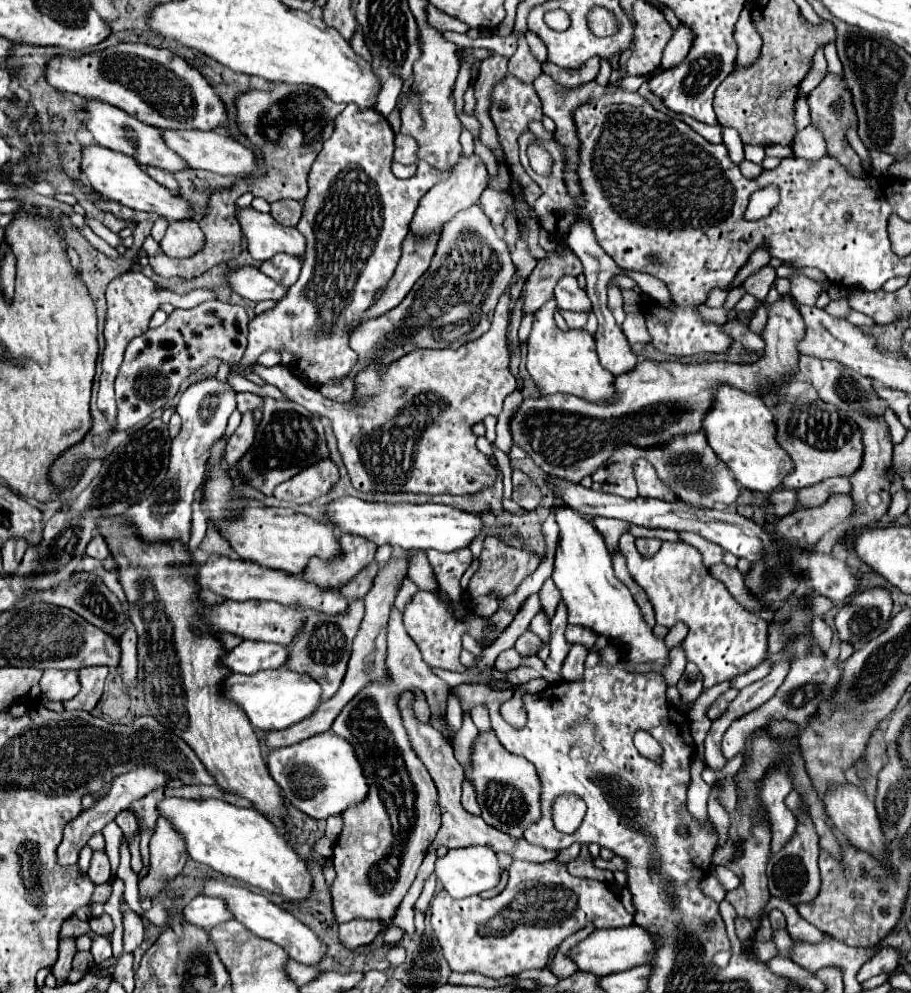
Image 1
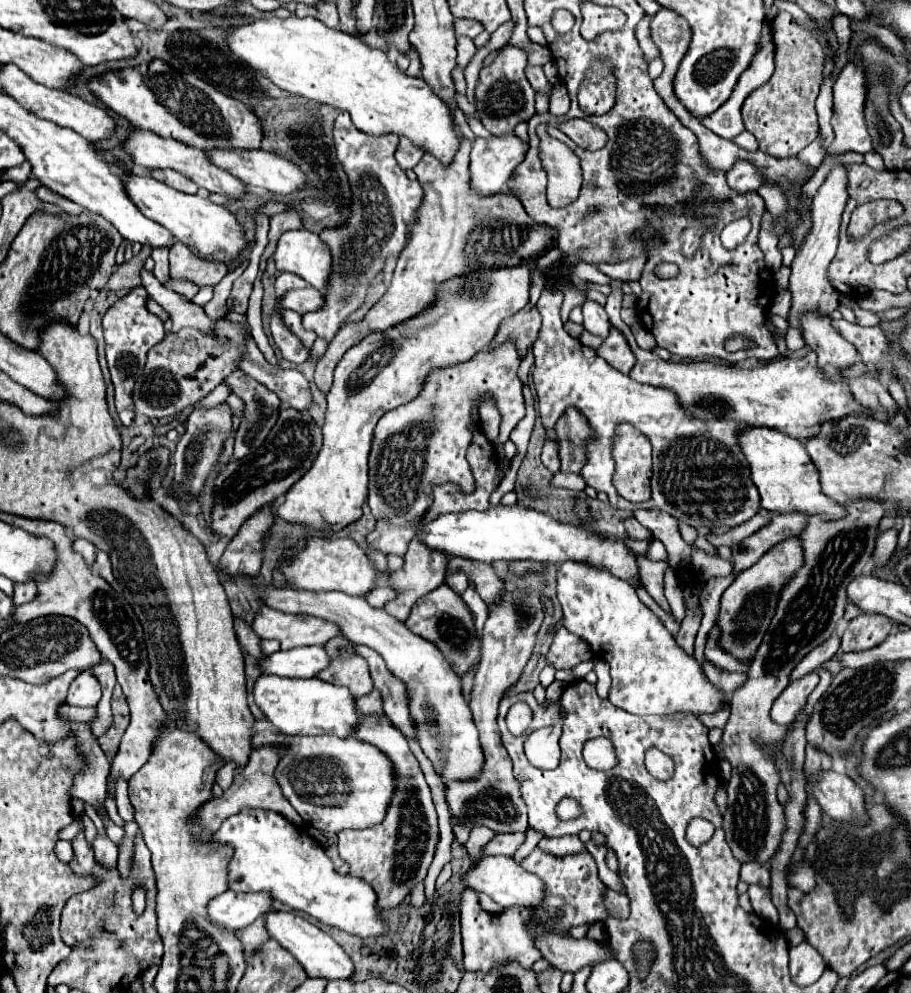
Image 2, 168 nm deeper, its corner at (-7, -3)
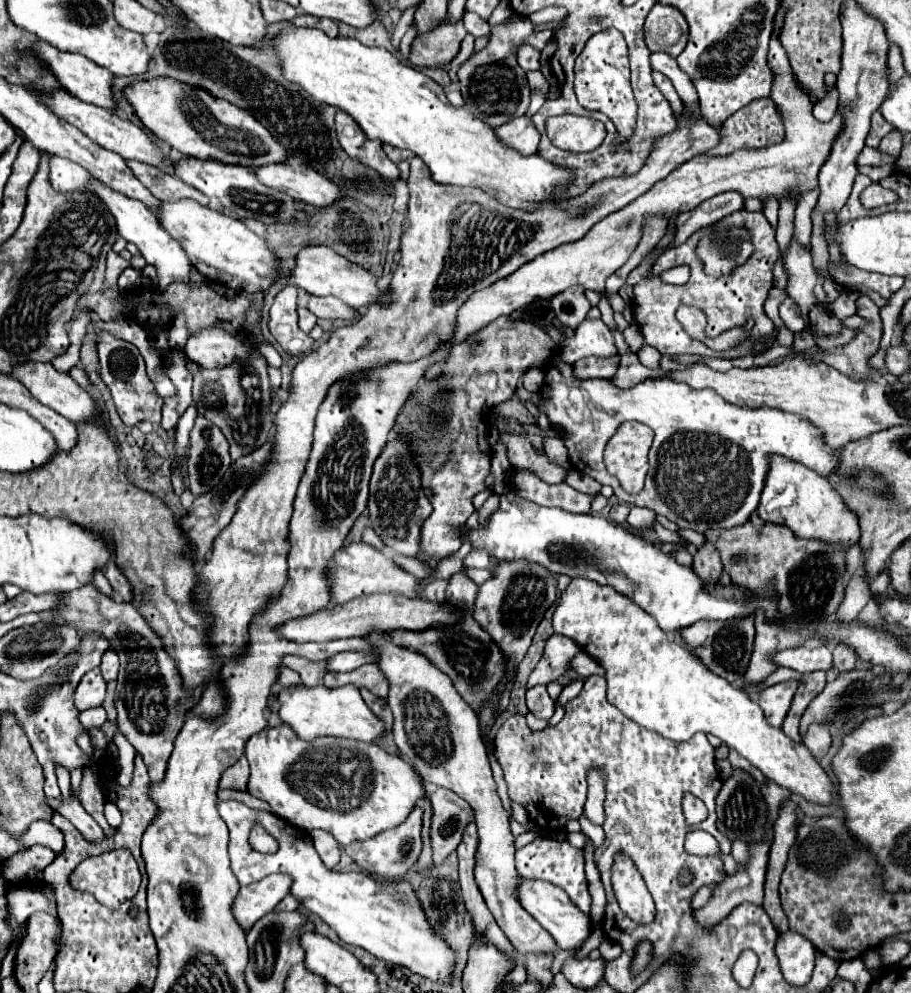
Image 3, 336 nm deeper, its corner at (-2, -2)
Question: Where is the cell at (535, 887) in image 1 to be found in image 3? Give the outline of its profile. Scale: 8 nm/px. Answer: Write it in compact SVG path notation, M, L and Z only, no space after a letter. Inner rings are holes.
M536 837L532 843L516 851L516 869L520 875L530 879L550 881L552 885L562 887L568 897L582 909L582 913L590 913L592 897L588 893L588 881L584 875L584 851L572 847L568 841L556 841L546 837Z

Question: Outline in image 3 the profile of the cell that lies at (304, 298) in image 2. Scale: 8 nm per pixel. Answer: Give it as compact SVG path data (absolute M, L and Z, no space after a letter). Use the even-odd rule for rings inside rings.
M310 295L308 309L320 319L354 319L354 309L334 297Z

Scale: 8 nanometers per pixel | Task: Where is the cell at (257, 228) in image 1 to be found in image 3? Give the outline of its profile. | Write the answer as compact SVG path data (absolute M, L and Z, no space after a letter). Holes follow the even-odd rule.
M308 245L298 251L296 267L292 271L292 281L296 287L308 291L310 295L324 295L324 297L332 295L340 301L346 301L354 309L368 307L370 303L378 301L378 297L382 297L384 293L376 285L376 277L368 269L350 263L348 259L344 259L342 255L338 255L334 249L326 245Z

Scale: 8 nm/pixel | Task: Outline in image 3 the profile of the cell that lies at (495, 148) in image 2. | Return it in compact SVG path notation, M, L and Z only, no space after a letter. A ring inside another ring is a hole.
M518 117L506 125L500 125L494 129L494 133L504 145L518 149L518 153L530 155L530 153L536 153L536 149L538 149L540 135L534 129L532 121L526 117Z

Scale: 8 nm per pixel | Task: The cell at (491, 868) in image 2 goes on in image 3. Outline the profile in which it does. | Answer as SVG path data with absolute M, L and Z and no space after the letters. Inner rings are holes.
M520 877L518 901L556 939L560 949L580 949L580 945L588 939L588 935L590 935L590 917L584 915L568 899L568 895L560 887L556 887L548 881L530 881L530 879Z

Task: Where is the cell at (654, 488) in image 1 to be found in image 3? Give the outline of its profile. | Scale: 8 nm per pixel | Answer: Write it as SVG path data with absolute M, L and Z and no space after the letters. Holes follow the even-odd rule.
M626 421L606 443L604 465L612 477L618 477L618 483L626 493L636 495L644 487L652 439L654 433L650 427Z

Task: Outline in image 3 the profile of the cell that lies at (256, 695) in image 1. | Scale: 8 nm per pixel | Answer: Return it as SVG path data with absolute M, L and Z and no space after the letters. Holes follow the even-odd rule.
M294 685L282 689L276 699L280 703L278 709L280 721L290 725L300 739L312 741L320 737L342 737L342 739L372 743L376 741L376 737L384 733L384 723L368 709L360 691L354 685L344 685L336 689L328 689L324 685L316 685L316 687Z

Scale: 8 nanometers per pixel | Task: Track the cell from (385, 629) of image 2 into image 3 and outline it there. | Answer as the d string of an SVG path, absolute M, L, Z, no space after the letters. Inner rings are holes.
M390 631L368 633L366 639L374 649L382 649L378 667L390 681L388 707L394 713L394 743L406 759L414 763L418 773L432 785L446 787L466 799L476 811L478 825L478 855L476 855L476 883L496 923L506 933L518 953L554 953L554 937L528 915L516 899L518 873L514 867L514 837L508 825L508 813L502 809L496 795L486 747L480 737L478 715L458 697L454 683L436 665L412 649L402 649L390 641Z

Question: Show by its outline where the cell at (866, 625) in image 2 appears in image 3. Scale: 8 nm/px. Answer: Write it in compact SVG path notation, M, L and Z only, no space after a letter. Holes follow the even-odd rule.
M838 643L832 649L832 655L834 655L834 673L854 669L854 663L858 659L858 655L854 653L854 649L848 649L848 645L842 645L842 643Z

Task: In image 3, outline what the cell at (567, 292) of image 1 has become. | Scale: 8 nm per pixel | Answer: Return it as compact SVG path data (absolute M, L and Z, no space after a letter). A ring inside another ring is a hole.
M584 319L574 335L560 345L560 349L562 361L571 365L588 355L612 357L618 353L614 337L602 319Z

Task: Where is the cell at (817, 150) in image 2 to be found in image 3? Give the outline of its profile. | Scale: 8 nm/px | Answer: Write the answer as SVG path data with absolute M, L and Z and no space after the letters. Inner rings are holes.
M834 89L834 91L828 91L828 95L814 105L812 115L814 115L818 121L826 123L826 121L830 121L830 119L836 115L836 107L838 107L838 91Z

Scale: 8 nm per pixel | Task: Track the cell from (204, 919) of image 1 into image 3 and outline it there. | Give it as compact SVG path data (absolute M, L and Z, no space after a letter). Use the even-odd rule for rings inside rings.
M270 875L252 885L240 887L234 899L232 913L238 925L248 931L260 917L274 911L274 907L288 895L292 879L288 875Z

